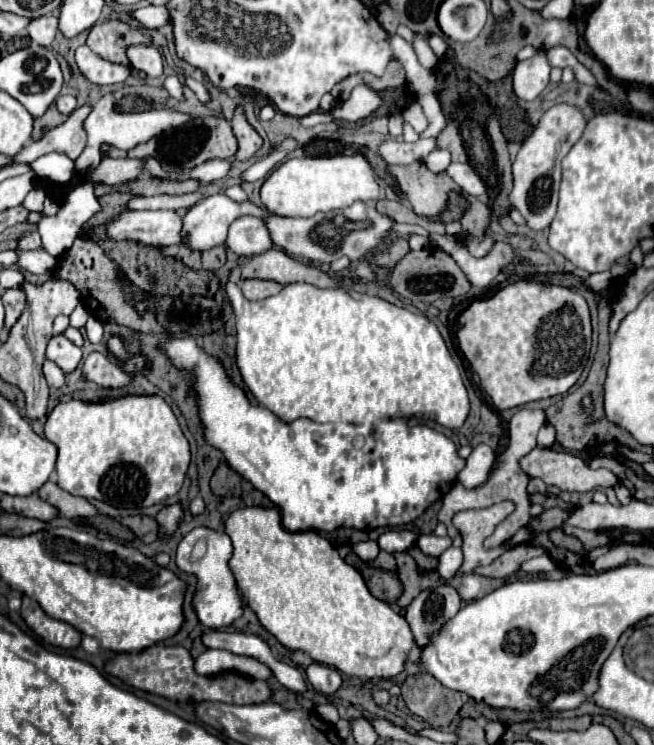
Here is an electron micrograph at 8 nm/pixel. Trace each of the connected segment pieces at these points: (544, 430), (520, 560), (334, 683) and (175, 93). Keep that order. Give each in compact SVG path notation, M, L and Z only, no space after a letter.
M543 425L541 429L539 429L539 435L537 435L537 447L543 447L543 449L549 449L549 447L553 447L553 443L555 443L556 434L553 431L552 425Z
M517 545L513 547L511 551L503 553L497 561L493 561L491 565L487 567L477 567L475 573L483 575L483 577L507 577L507 575L513 575L521 569L521 565L529 559L529 557L535 557L539 555L539 547L533 547L533 545Z
M311 663L305 669L305 673L307 673L309 683L321 693L335 693L341 687L341 673L333 667L327 667L321 663Z
M169 75L169 77L165 79L163 87L167 89L167 93L169 93L173 99L177 99L177 101L183 101L183 99L185 99L185 95L183 95L183 85L181 85L181 81L177 79L177 75Z

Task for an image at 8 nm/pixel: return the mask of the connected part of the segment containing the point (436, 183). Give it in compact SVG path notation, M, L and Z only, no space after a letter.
M411 163L405 167L389 165L387 169L417 215L435 217L445 209L447 193L451 191L451 179L445 173L431 173L425 163Z

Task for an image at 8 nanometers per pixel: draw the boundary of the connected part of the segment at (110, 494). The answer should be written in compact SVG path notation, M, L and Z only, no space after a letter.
M121 397L103 403L59 403L45 423L45 439L57 447L57 485L71 495L105 501L113 507L151 507L173 497L185 479L191 451L173 409L163 397Z

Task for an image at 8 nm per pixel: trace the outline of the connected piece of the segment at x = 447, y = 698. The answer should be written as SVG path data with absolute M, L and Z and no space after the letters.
M429 673L409 675L401 685L401 697L413 715L435 729L447 727L463 705L459 691L443 687L443 683Z

